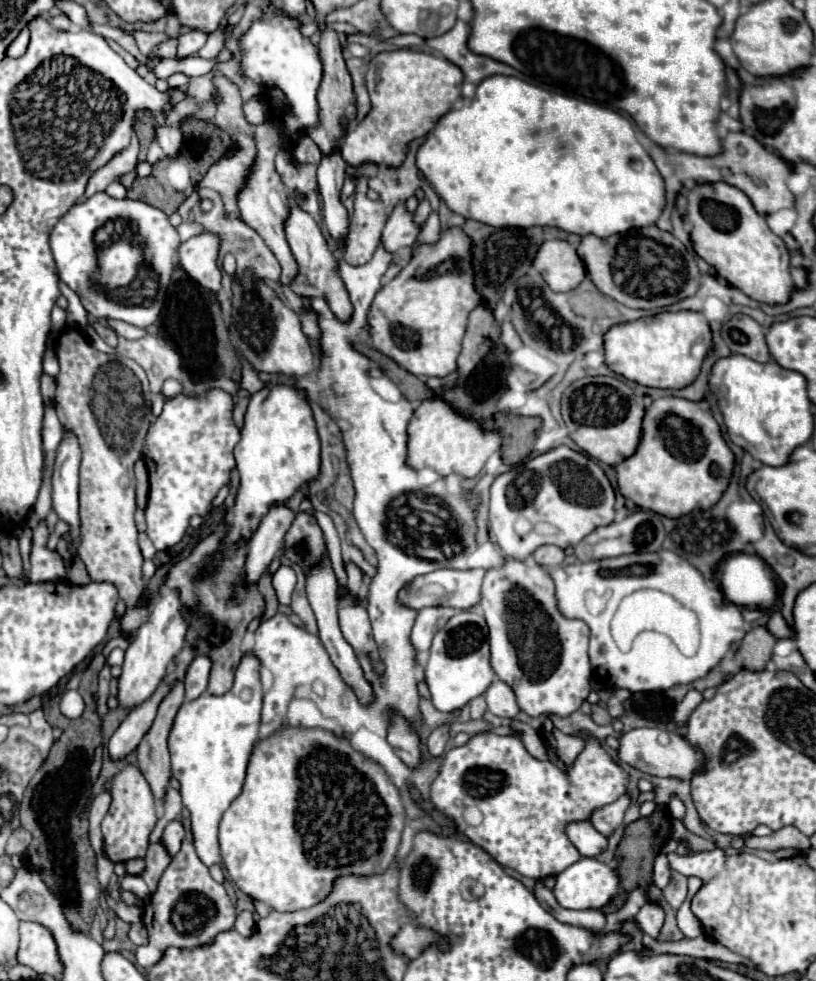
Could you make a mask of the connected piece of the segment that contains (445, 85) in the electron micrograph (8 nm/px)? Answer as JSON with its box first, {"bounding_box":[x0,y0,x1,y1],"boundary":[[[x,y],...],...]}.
{"bounding_box":[340,49,464,167],"boundary":[[[396,49],[374,55],[366,71],[366,87],[372,109],[354,131],[346,133],[340,155],[348,165],[356,167],[366,161],[398,167],[404,161],[408,143],[426,135],[432,129],[432,123],[436,123],[436,119],[444,115],[444,111],[450,111],[460,99],[462,81],[464,75],[460,67],[448,63],[448,59],[440,55],[412,49]]]}

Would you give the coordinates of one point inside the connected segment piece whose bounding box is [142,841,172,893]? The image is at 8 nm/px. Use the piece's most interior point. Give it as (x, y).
(157, 860)

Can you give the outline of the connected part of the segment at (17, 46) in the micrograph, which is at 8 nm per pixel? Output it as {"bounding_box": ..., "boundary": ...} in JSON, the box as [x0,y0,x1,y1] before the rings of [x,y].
{"bounding_box":[6,27,30,57],"boundary":[[[24,27],[24,31],[20,31],[20,35],[18,35],[18,37],[12,41],[12,45],[8,47],[6,55],[8,55],[8,57],[20,57],[20,55],[24,55],[24,51],[28,49],[28,43],[30,43],[30,29]]]}

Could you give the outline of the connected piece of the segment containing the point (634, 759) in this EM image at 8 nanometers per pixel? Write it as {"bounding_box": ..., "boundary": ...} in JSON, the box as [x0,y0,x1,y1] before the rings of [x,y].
{"bounding_box":[618,727,704,781],"boundary":[[[642,727],[642,729],[632,729],[628,733],[620,735],[620,747],[618,747],[618,759],[626,765],[632,765],[648,775],[656,777],[676,777],[682,781],[690,781],[692,773],[702,767],[704,757],[700,751],[696,751],[682,735],[670,729],[660,729],[660,727]]]}

